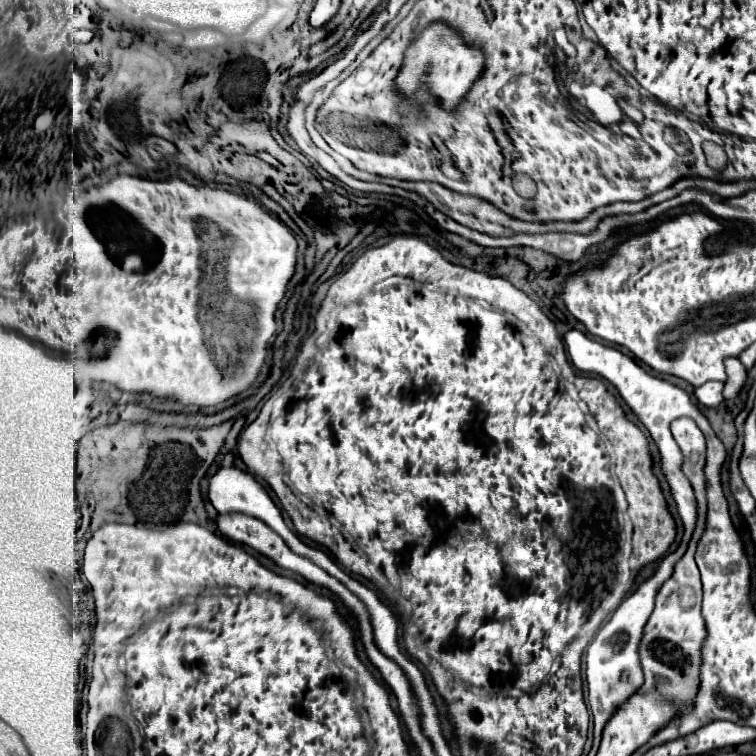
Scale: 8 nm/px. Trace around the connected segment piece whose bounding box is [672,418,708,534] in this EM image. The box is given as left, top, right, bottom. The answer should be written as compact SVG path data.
M678 418L672 422L672 436L678 442L682 454L684 454L684 474L690 478L692 488L696 492L698 500L698 522L696 530L698 534L704 534L706 526L706 512L708 512L708 500L706 500L706 478L704 478L704 462L706 462L706 438L702 430L692 422L690 418Z

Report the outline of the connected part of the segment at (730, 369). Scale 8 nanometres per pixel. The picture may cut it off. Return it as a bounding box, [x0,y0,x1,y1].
[724,358,746,400]

